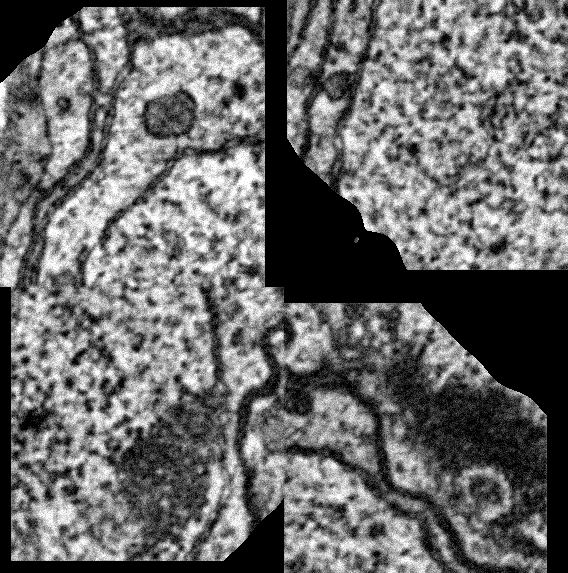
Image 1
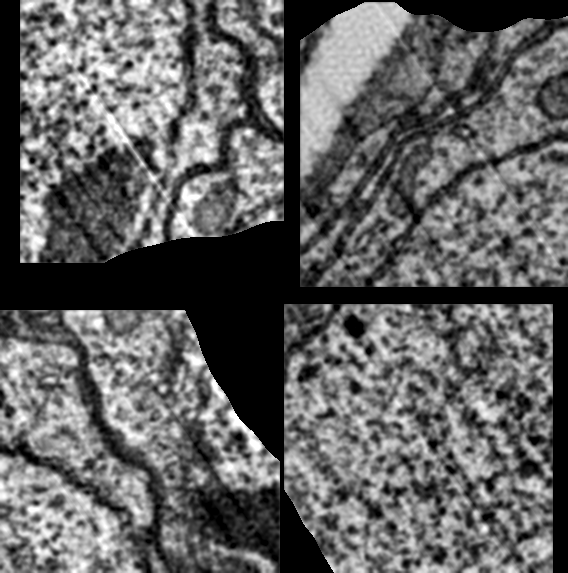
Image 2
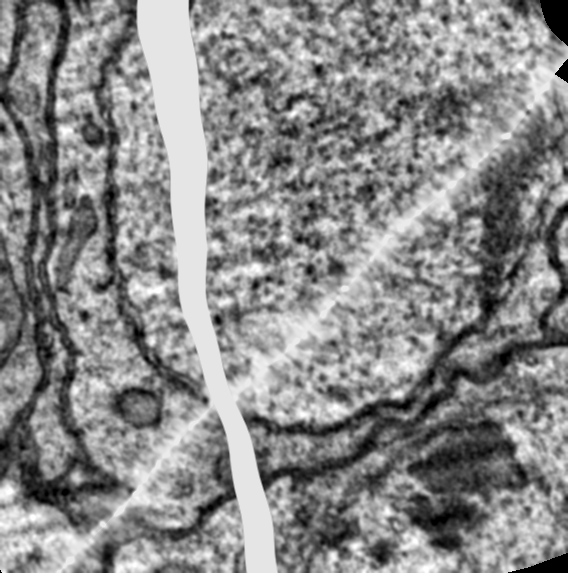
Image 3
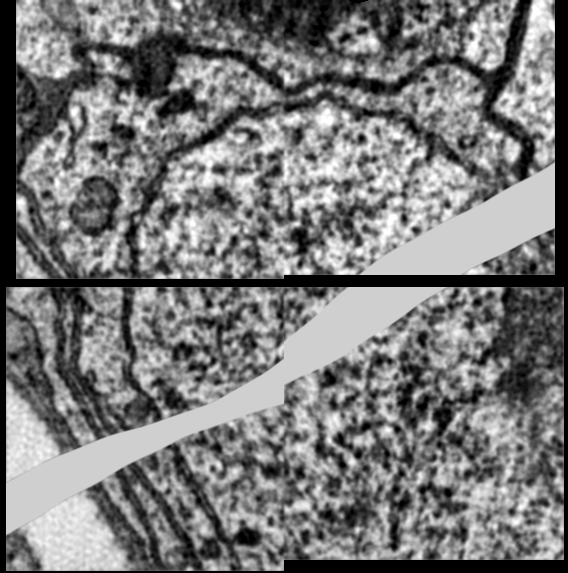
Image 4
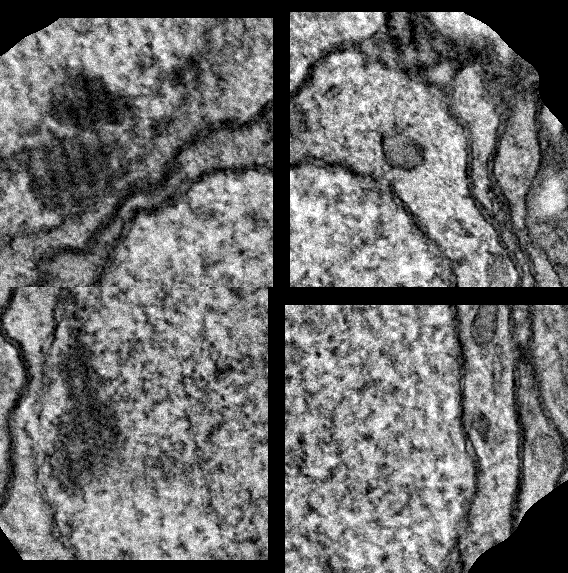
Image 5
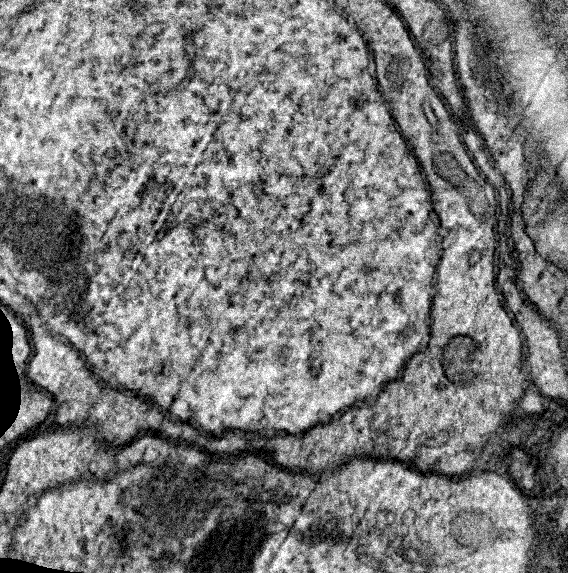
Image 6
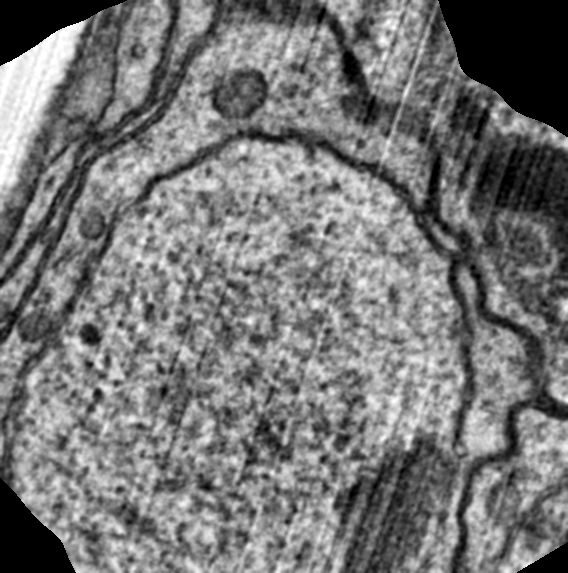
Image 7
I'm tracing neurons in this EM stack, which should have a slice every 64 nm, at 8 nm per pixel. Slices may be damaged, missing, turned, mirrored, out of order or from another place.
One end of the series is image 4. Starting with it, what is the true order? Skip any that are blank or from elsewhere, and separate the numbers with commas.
4, 1, 7, 2, 6, 5, 3

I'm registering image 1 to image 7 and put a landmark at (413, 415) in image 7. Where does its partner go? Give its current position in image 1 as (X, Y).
(168, 366)

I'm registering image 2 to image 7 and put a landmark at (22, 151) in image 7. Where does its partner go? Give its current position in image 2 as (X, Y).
(340, 122)

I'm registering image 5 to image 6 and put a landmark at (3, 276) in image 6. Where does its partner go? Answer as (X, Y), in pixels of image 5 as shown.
(30, 425)

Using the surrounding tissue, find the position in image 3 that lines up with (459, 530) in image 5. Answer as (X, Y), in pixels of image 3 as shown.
(125, 32)

